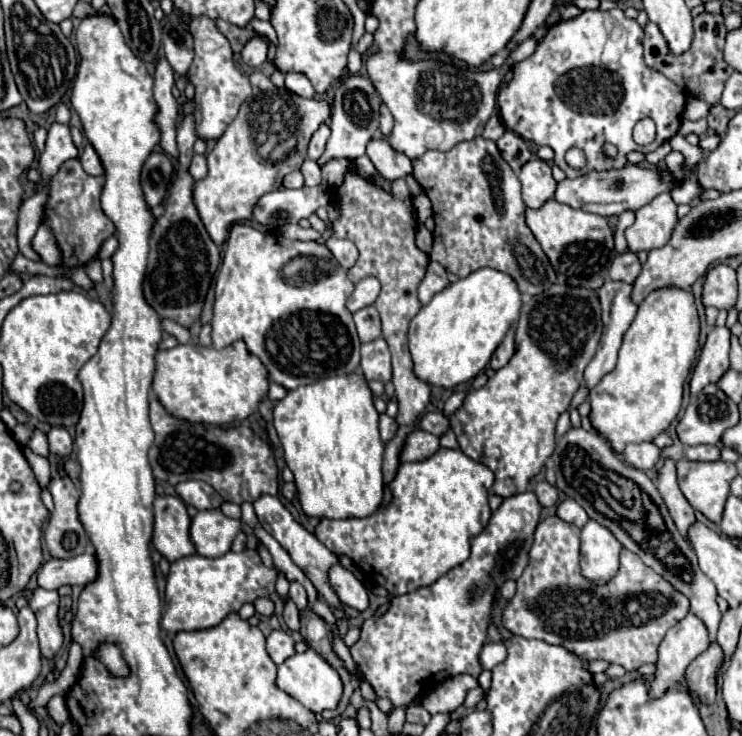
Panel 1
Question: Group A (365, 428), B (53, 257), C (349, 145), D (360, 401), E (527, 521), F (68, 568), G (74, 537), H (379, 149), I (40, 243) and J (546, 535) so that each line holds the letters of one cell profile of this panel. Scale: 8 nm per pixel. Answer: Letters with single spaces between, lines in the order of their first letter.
A D
B I
C
E
F
G
H
J

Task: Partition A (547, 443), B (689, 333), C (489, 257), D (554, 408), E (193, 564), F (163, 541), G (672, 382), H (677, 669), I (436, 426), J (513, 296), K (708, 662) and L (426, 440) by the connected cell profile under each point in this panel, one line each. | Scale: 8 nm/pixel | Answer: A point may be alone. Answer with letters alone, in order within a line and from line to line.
A D
B G
C
E
F
H
I
J
K
L

